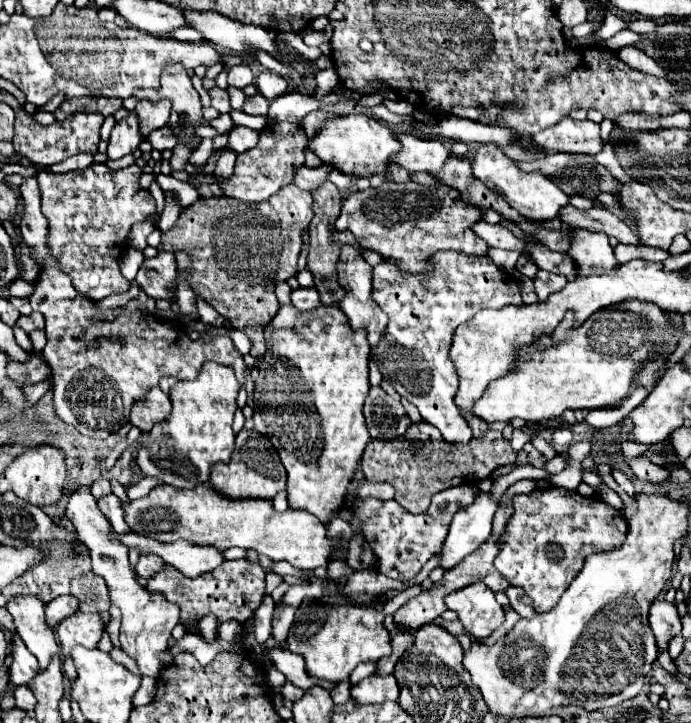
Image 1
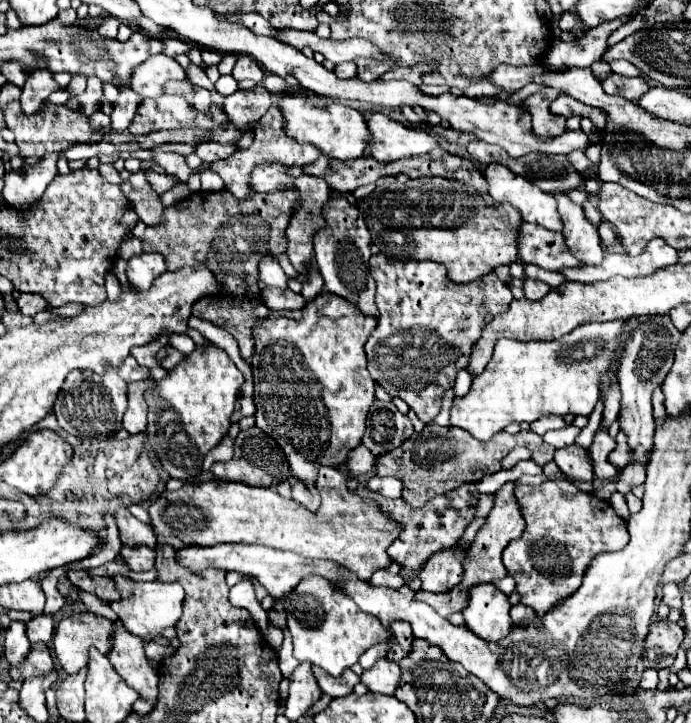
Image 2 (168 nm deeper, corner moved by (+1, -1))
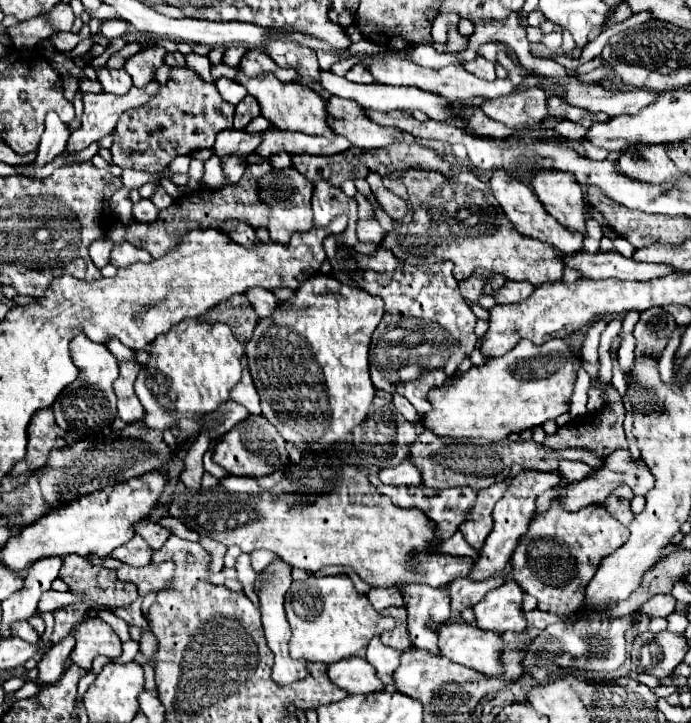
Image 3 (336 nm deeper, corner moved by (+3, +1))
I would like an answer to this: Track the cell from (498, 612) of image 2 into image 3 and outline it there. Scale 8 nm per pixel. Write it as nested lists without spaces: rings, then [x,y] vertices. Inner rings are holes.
[[[508,579],[498,589],[492,589],[480,603],[476,603],[474,615],[476,625],[486,631],[524,631],[528,627],[528,621],[522,613],[522,599],[524,591],[514,579]]]

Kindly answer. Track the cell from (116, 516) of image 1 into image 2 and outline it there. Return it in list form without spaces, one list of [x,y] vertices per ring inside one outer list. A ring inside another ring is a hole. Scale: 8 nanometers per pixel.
[[[126,507],[118,509],[116,515],[114,515],[116,523],[118,523],[118,529],[120,529],[120,541],[124,547],[140,547],[140,545],[146,545],[146,547],[156,547],[156,535],[152,535],[152,529],[138,521]]]

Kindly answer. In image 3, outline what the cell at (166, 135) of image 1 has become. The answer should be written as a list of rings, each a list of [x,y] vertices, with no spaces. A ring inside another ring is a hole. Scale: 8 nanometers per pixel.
[[[230,129],[226,133],[220,133],[214,143],[214,155],[226,157],[226,155],[250,155],[262,141],[262,133],[248,133],[248,131],[236,131]]]

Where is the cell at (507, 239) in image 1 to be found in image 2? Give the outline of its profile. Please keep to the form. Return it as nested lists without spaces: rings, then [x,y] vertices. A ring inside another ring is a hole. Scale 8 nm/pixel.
[[[522,223],[516,247],[524,263],[532,263],[542,269],[560,271],[560,267],[580,265],[578,259],[568,251],[568,247],[564,247],[562,235],[540,225]]]

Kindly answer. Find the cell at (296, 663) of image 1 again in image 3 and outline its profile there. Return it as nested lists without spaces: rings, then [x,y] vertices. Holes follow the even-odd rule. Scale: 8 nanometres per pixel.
[[[348,657],[328,667],[330,679],[348,693],[378,693],[384,691],[384,683],[378,679],[374,667],[362,657]]]

